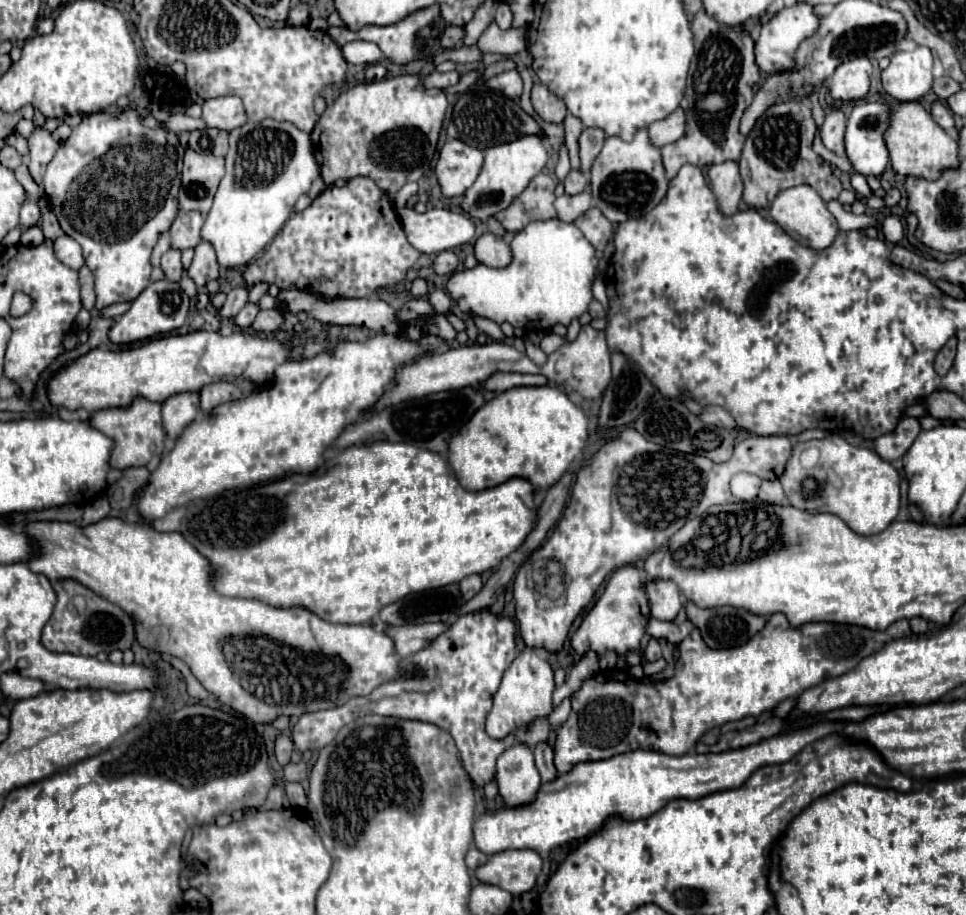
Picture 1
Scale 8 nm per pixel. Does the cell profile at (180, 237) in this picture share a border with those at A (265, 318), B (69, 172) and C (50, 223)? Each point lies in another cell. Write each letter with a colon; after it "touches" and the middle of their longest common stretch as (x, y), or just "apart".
A: apart
B: touches (173, 220)
C: apart

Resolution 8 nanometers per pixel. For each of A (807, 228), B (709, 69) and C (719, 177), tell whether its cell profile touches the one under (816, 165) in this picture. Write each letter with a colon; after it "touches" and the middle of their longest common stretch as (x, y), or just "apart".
A: touches (797, 186)
B: touches (742, 148)
C: touches (742, 182)

